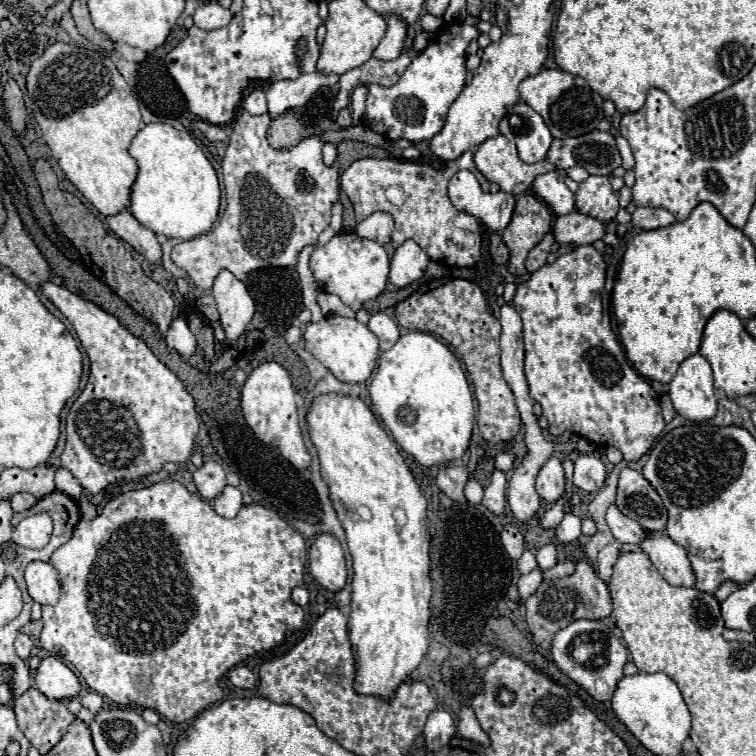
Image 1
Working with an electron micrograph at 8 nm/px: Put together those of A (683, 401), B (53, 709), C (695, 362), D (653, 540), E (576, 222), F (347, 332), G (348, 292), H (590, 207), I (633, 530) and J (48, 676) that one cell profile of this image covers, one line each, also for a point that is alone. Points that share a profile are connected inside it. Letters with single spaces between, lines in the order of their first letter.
A C
B
D
E
F
G
H
I
J

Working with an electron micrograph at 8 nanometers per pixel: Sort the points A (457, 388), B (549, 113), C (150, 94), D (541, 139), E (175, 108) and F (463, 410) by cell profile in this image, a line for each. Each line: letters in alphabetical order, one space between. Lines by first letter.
A F
B
C E
D

